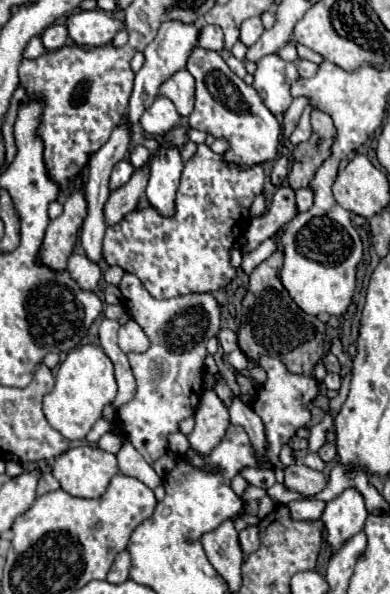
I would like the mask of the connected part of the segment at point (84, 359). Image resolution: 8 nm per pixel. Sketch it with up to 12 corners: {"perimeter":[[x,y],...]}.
{"perimeter":[[100,346],[72,350],[44,398],[52,428],[82,440],[116,398]]}

